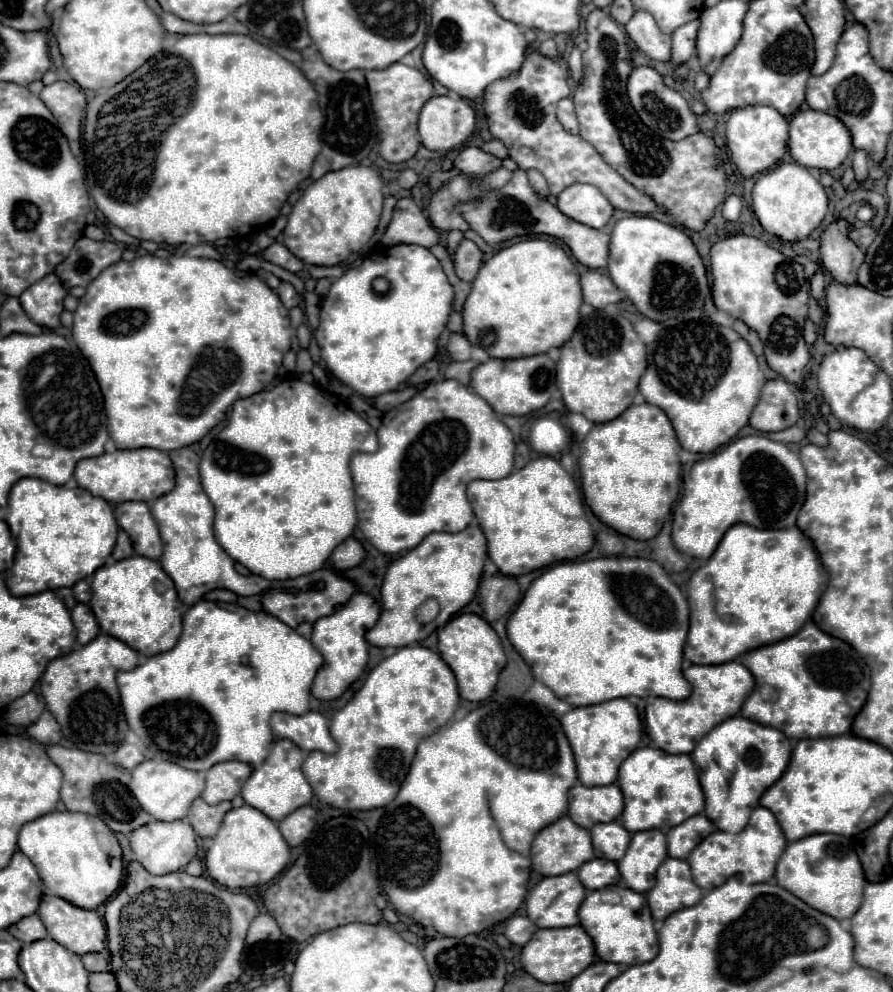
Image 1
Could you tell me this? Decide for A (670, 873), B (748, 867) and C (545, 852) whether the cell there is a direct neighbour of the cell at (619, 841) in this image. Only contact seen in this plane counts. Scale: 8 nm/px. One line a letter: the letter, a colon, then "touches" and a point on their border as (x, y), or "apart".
A: apart
B: apart
C: touches (592, 844)

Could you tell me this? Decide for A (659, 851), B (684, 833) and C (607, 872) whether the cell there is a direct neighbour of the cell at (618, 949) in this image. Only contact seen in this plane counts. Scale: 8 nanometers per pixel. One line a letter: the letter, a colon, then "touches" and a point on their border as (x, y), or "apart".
A: touches (632, 889)
B: apart
C: touches (603, 887)

